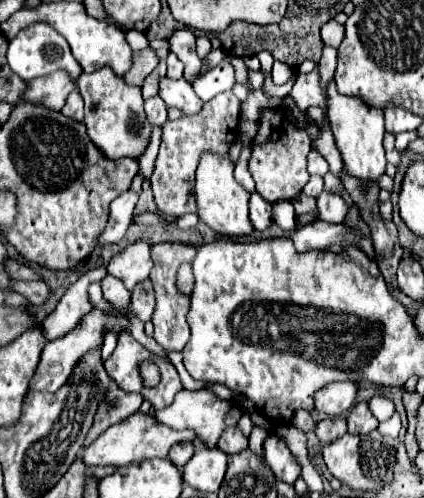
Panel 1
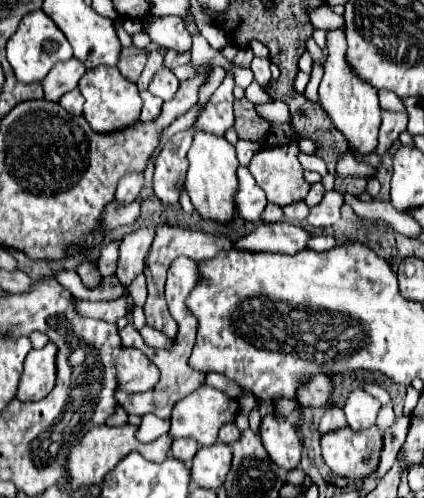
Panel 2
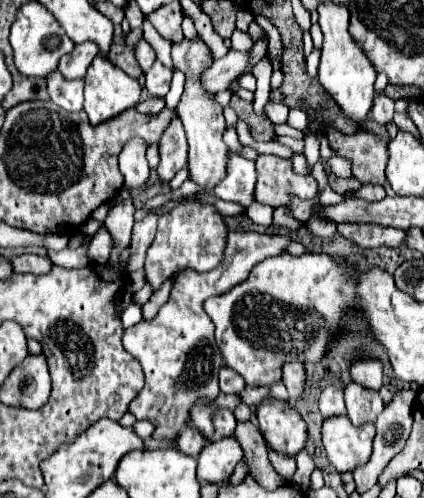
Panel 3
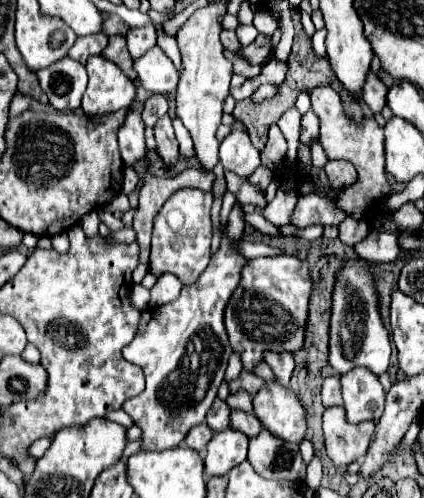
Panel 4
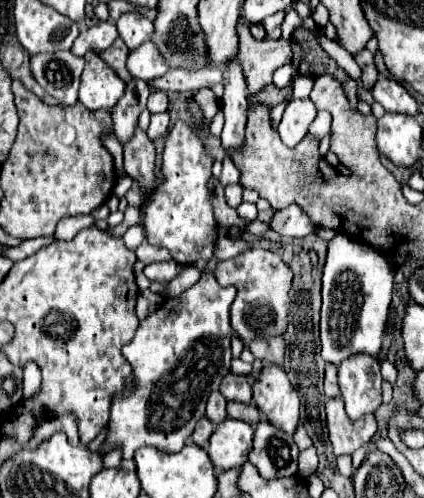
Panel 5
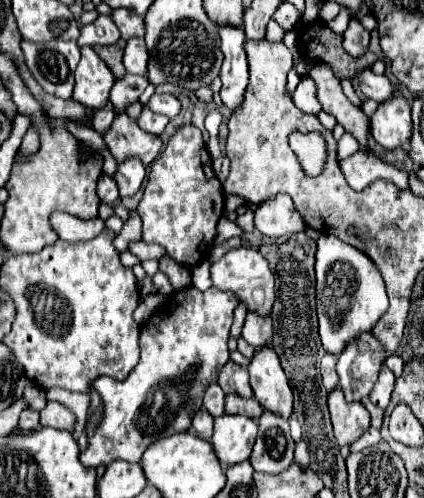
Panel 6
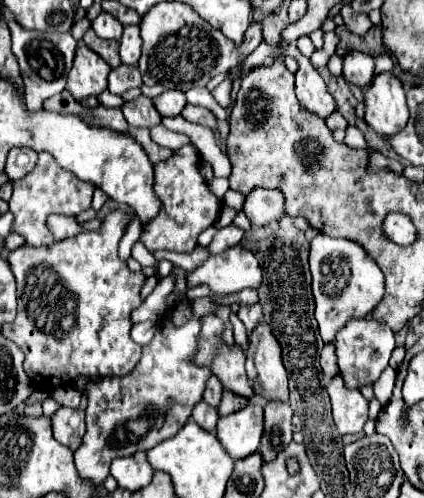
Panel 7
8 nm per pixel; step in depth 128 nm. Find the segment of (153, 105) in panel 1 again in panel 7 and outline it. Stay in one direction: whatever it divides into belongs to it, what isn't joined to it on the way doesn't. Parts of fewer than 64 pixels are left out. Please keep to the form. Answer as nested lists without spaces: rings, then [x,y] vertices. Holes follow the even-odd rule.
[[[166,90],[154,98],[154,106],[160,116],[178,116],[186,106],[186,94],[180,90]]]

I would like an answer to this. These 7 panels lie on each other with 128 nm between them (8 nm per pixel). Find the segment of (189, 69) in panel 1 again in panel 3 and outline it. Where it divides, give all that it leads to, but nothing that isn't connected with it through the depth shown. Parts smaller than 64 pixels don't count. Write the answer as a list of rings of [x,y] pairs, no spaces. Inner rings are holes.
[[[170,2],[160,6],[158,10],[148,14],[148,20],[154,24],[154,28],[170,42],[180,42],[184,38],[182,34],[182,6],[180,2]]]

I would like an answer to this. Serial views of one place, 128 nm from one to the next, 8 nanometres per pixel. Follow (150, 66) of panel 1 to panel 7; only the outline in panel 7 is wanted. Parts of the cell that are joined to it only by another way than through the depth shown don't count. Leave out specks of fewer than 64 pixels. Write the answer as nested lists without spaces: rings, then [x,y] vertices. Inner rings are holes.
[[[92,28],[86,30],[84,34],[84,42],[88,48],[92,48],[96,54],[100,54],[112,68],[120,66],[120,56],[118,56],[118,42],[112,40],[102,40],[96,36],[96,32],[92,32]]]

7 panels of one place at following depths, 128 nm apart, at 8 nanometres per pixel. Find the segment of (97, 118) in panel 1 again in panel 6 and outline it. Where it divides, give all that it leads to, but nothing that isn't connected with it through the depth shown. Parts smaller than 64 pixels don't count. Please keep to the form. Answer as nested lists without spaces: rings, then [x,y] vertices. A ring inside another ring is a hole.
[[[90,46],[80,48],[80,54],[82,58],[74,72],[76,84],[74,84],[72,100],[84,104],[86,108],[102,108],[108,102],[114,76]]]

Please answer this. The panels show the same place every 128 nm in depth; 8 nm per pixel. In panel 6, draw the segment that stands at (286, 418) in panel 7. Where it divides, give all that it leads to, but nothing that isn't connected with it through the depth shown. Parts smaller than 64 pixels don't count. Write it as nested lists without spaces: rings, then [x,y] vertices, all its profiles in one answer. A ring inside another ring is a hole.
[[[264,410],[260,416],[258,438],[250,456],[256,472],[280,474],[294,458],[294,440],[290,438],[288,420]]]

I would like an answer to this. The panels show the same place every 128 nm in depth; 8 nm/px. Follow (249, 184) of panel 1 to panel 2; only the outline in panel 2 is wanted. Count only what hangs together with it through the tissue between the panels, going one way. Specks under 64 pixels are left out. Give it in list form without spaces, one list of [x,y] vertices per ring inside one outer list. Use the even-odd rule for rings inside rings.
[[[238,140],[236,142],[236,156],[238,156],[238,162],[242,166],[248,166],[250,160],[252,160],[252,156],[258,150],[260,150],[260,144],[256,144],[256,142],[250,142],[250,140]]]

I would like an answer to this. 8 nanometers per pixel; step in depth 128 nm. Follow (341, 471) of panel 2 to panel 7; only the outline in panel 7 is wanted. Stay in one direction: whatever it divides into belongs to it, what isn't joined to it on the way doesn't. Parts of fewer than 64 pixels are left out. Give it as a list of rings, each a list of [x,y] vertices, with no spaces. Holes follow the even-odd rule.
[[[334,376],[326,386],[332,402],[332,416],[340,434],[360,434],[368,420],[368,400],[360,390],[350,390],[344,386],[342,376]]]

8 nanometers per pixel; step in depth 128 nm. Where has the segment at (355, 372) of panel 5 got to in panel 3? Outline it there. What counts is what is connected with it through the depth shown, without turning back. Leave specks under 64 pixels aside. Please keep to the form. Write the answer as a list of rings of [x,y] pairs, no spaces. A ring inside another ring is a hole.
[[[348,382],[344,388],[348,418],[354,426],[362,426],[366,422],[374,422],[382,412],[384,402],[376,390],[368,390],[356,382]]]

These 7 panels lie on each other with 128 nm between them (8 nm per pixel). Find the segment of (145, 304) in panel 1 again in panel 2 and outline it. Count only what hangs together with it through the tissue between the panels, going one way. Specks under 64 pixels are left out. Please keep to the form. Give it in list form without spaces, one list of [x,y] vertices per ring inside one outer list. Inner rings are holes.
[[[144,276],[136,278],[136,280],[130,284],[130,296],[132,296],[134,304],[144,306],[144,302],[146,302],[146,280],[144,280]]]

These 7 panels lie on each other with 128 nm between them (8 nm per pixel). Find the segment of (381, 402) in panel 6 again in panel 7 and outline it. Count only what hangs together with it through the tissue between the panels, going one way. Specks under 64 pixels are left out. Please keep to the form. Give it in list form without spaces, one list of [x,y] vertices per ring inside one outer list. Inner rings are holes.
[[[387,366],[386,370],[380,374],[380,378],[374,384],[374,396],[380,400],[380,404],[384,406],[389,402],[396,381],[396,370],[392,366]]]

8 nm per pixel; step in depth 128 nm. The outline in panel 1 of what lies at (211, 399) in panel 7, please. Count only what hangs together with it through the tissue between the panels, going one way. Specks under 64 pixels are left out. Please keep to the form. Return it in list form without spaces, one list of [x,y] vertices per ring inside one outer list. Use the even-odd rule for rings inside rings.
[[[226,428],[218,440],[218,448],[226,454],[242,452],[248,446],[248,438],[238,428]]]

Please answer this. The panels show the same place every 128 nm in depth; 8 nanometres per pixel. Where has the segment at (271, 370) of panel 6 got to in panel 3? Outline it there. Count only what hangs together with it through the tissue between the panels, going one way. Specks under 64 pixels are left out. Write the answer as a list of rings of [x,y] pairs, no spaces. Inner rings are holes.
[[[266,396],[264,402],[256,408],[256,418],[262,436],[276,452],[296,456],[304,448],[308,438],[306,422],[292,404]]]

